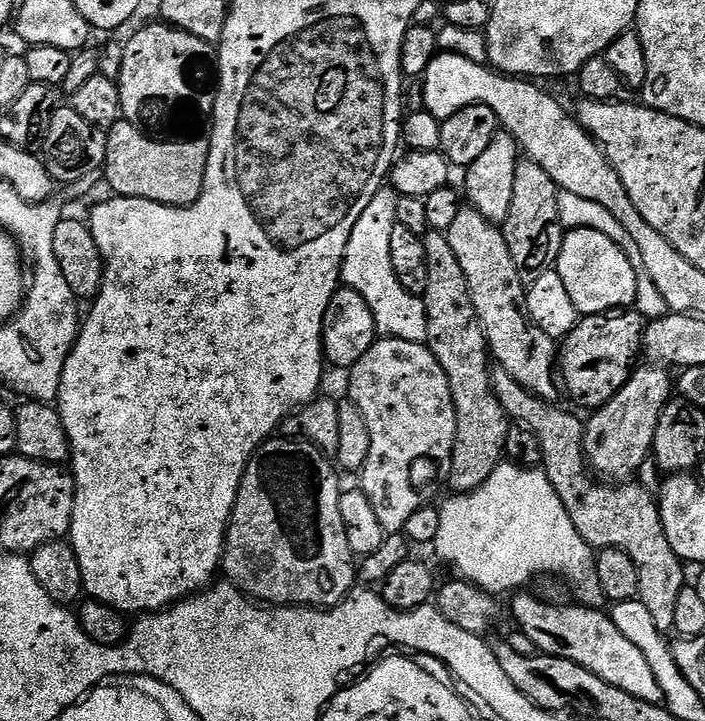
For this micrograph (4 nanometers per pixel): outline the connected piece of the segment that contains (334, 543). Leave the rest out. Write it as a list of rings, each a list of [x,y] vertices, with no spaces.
[[[269,438],[257,448],[246,466],[243,478],[240,479],[240,489],[236,495],[232,516],[228,520],[228,531],[224,537],[222,572],[228,575],[225,576],[227,583],[234,585],[249,600],[259,602],[264,606],[303,606],[321,610],[331,608],[339,604],[349,592],[353,591],[358,580],[358,564],[350,550],[350,542],[346,542],[346,526],[342,522],[342,510],[340,509],[342,485],[340,485],[339,478],[336,477],[337,469],[329,457],[325,456],[323,452],[319,452],[314,446],[305,444],[303,440],[276,439]]]

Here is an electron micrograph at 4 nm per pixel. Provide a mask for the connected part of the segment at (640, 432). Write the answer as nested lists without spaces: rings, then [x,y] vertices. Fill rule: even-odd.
[[[663,366],[637,367],[610,402],[587,417],[584,425],[584,459],[597,477],[608,482],[628,482],[644,463],[649,463],[658,418],[673,399],[674,384]]]

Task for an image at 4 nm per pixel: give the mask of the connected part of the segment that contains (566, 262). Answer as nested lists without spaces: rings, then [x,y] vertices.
[[[589,228],[569,229],[554,270],[562,278],[574,306],[582,316],[605,315],[610,311],[633,307],[637,298],[637,279],[631,269],[629,256],[622,254],[604,234]]]

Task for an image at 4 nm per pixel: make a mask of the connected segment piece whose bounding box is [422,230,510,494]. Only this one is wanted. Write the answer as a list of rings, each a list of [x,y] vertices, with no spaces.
[[[427,231],[422,237],[426,250],[426,290],[422,299],[426,306],[426,343],[438,358],[438,366],[446,370],[446,382],[450,382],[450,394],[456,411],[456,437],[448,472],[448,484],[453,493],[472,492],[505,459],[504,447],[510,421],[506,410],[498,402],[492,390],[490,353],[488,340],[480,325],[474,302],[458,257],[450,250],[447,235]]]

